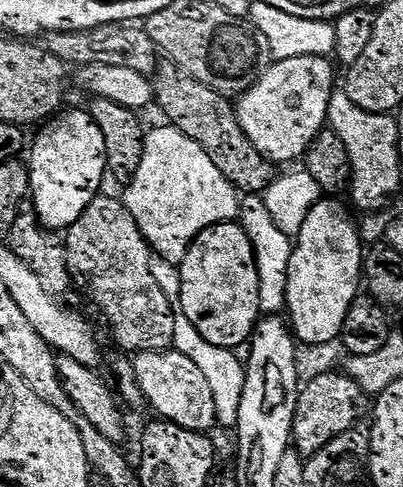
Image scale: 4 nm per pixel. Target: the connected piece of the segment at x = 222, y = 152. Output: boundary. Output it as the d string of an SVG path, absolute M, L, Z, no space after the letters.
M117 24L100 26L96 30L67 30L47 35L42 45L69 67L114 64L114 68L125 66L134 68L134 72L139 74L154 75L154 102L169 116L171 125L177 126L183 134L190 136L190 140L204 149L206 156L214 160L218 172L222 172L222 176L226 176L226 180L230 180L237 191L249 190L250 193L259 195L278 177L277 167L264 158L262 152L258 152L258 148L250 144L246 132L242 132L235 105L229 99L171 64L164 64L157 74L154 73L158 51L148 33L139 25Z

